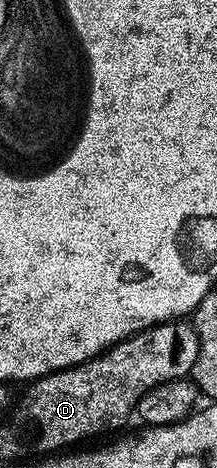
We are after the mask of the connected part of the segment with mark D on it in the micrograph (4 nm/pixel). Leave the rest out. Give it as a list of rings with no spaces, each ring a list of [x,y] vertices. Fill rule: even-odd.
[[[188,319],[166,320],[125,340],[112,344],[106,352],[92,356],[87,362],[73,368],[64,368],[41,376],[28,385],[29,397],[25,408],[29,411],[29,448],[33,452],[57,452],[69,448],[80,440],[99,436],[103,432],[113,432],[121,428],[134,415],[137,403],[152,387],[172,380],[184,380],[192,373],[195,358],[199,354],[197,329]]]

